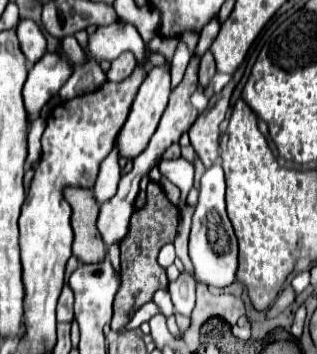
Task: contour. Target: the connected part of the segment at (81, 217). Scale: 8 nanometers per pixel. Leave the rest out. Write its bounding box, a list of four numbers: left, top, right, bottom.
[63,187,107,263]

